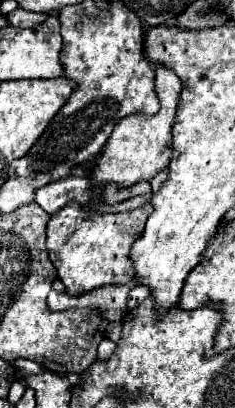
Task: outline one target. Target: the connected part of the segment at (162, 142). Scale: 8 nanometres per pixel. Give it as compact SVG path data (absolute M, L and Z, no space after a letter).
M154 63L156 71L156 93L160 97L160 111L156 115L144 115L144 113L132 113L124 117L112 131L110 139L106 141L102 161L98 161L98 167L94 169L92 179L96 183L118 183L122 187L134 185L138 181L148 181L158 171L166 169L168 163L174 157L172 151L172 123L176 119L178 101L182 93L182 81L174 71L170 71L162 63Z

